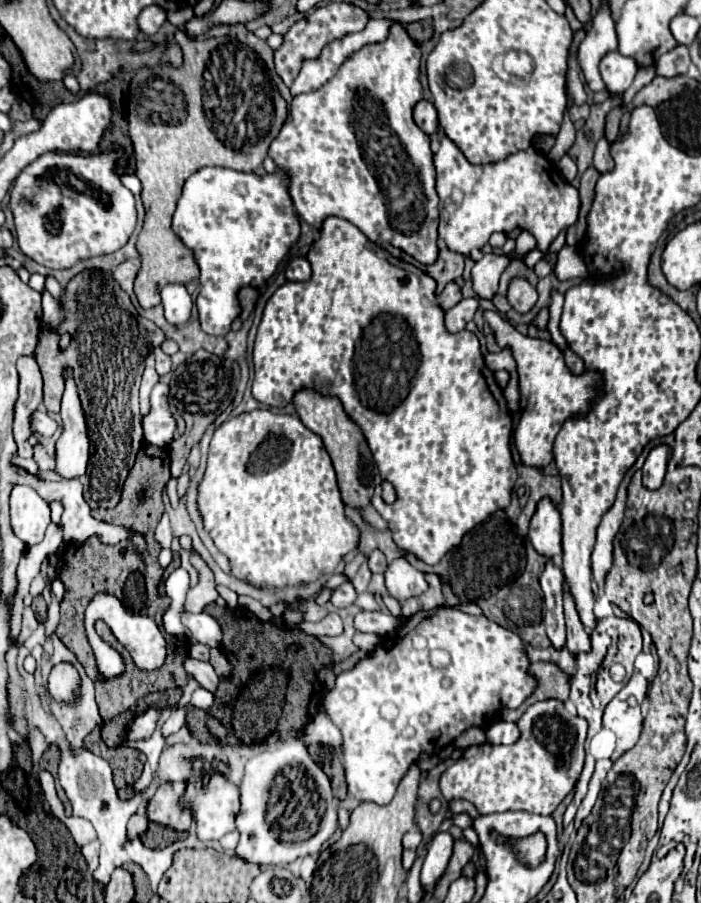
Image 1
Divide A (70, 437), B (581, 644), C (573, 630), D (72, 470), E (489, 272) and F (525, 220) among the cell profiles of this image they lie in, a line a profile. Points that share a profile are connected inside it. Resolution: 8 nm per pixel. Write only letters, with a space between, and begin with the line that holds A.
A D
B C
E
F

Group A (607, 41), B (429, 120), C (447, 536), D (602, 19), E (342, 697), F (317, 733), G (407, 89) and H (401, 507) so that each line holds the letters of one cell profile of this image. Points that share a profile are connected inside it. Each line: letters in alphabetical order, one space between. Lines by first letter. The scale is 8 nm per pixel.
A D
B
C H
E
F
G

